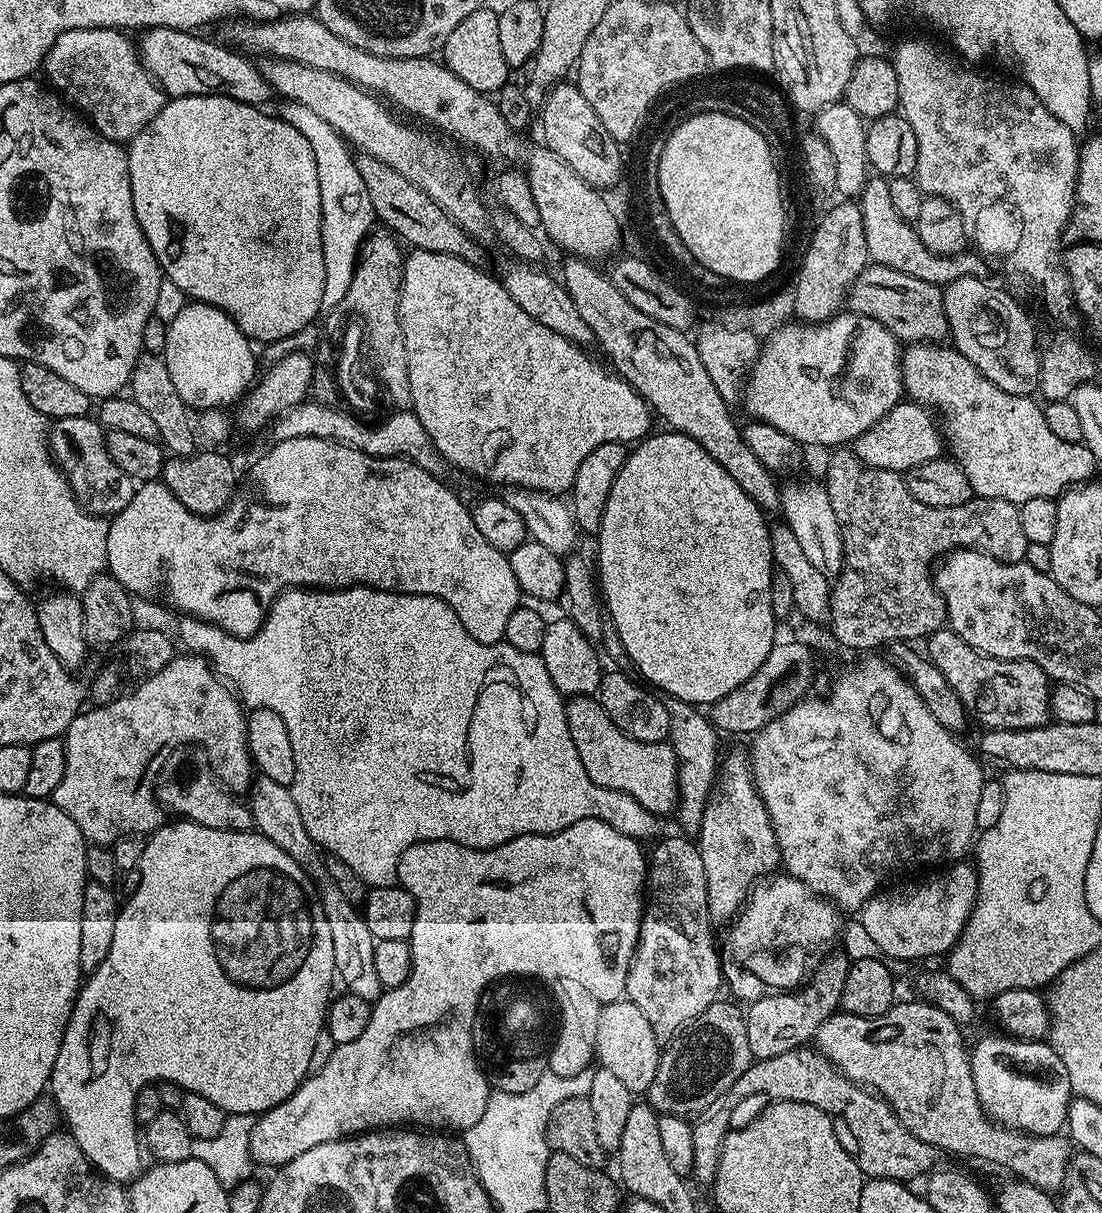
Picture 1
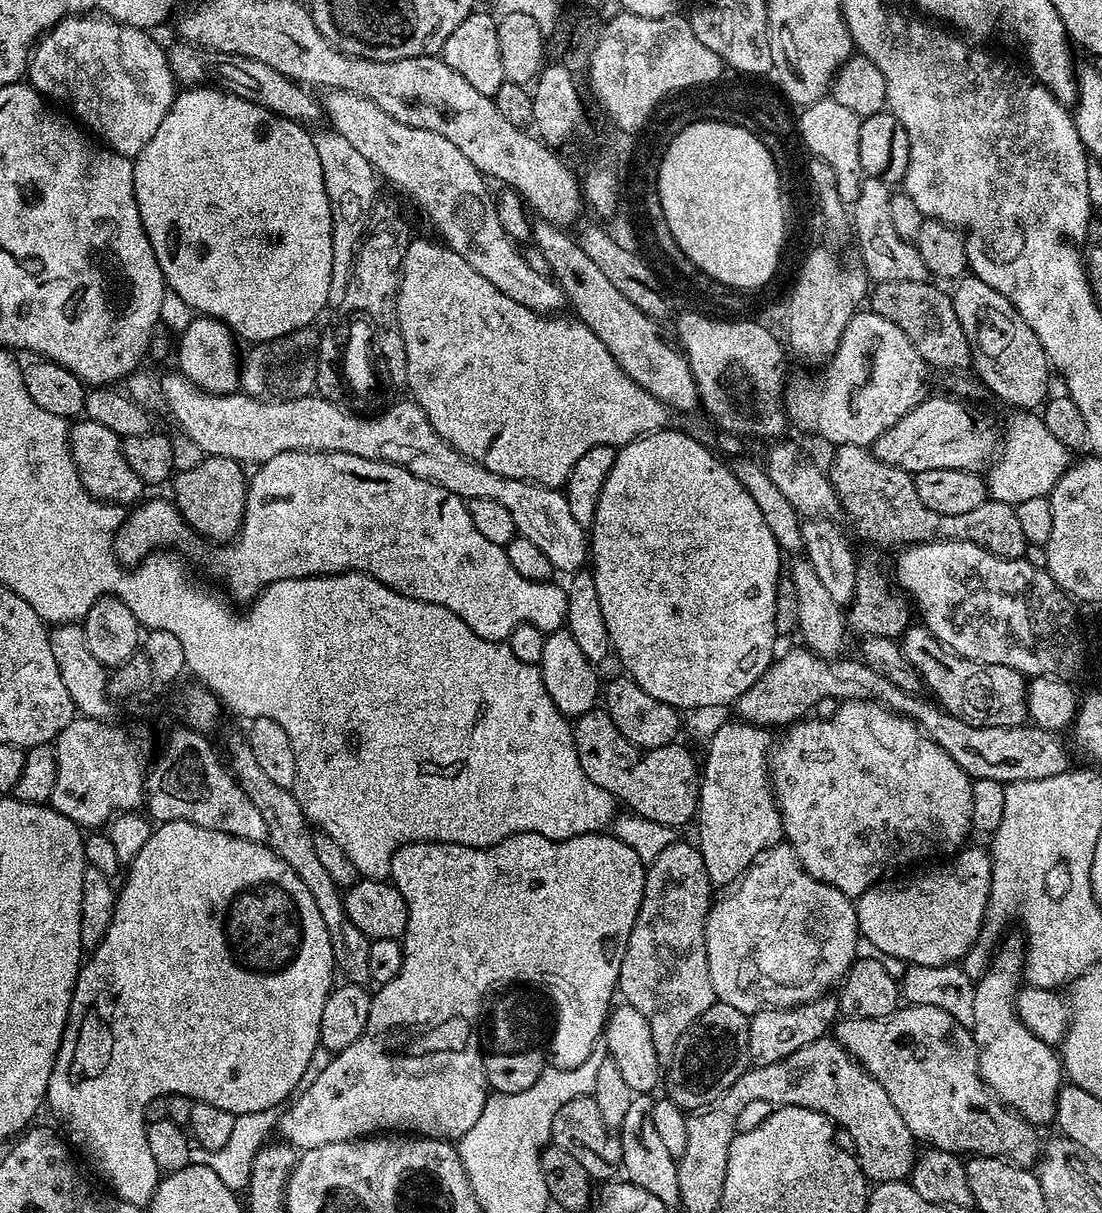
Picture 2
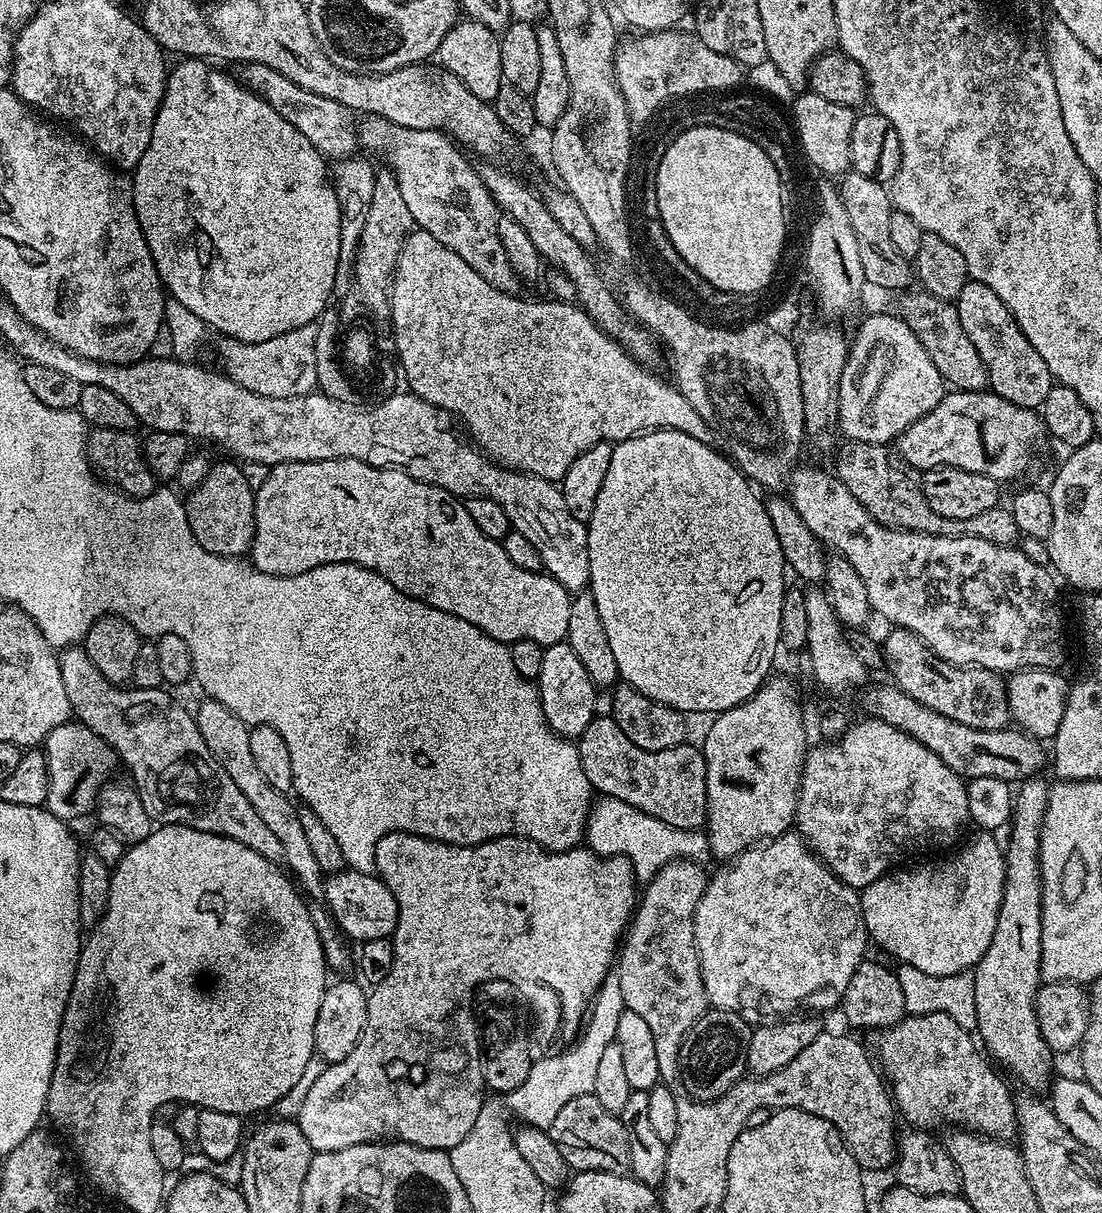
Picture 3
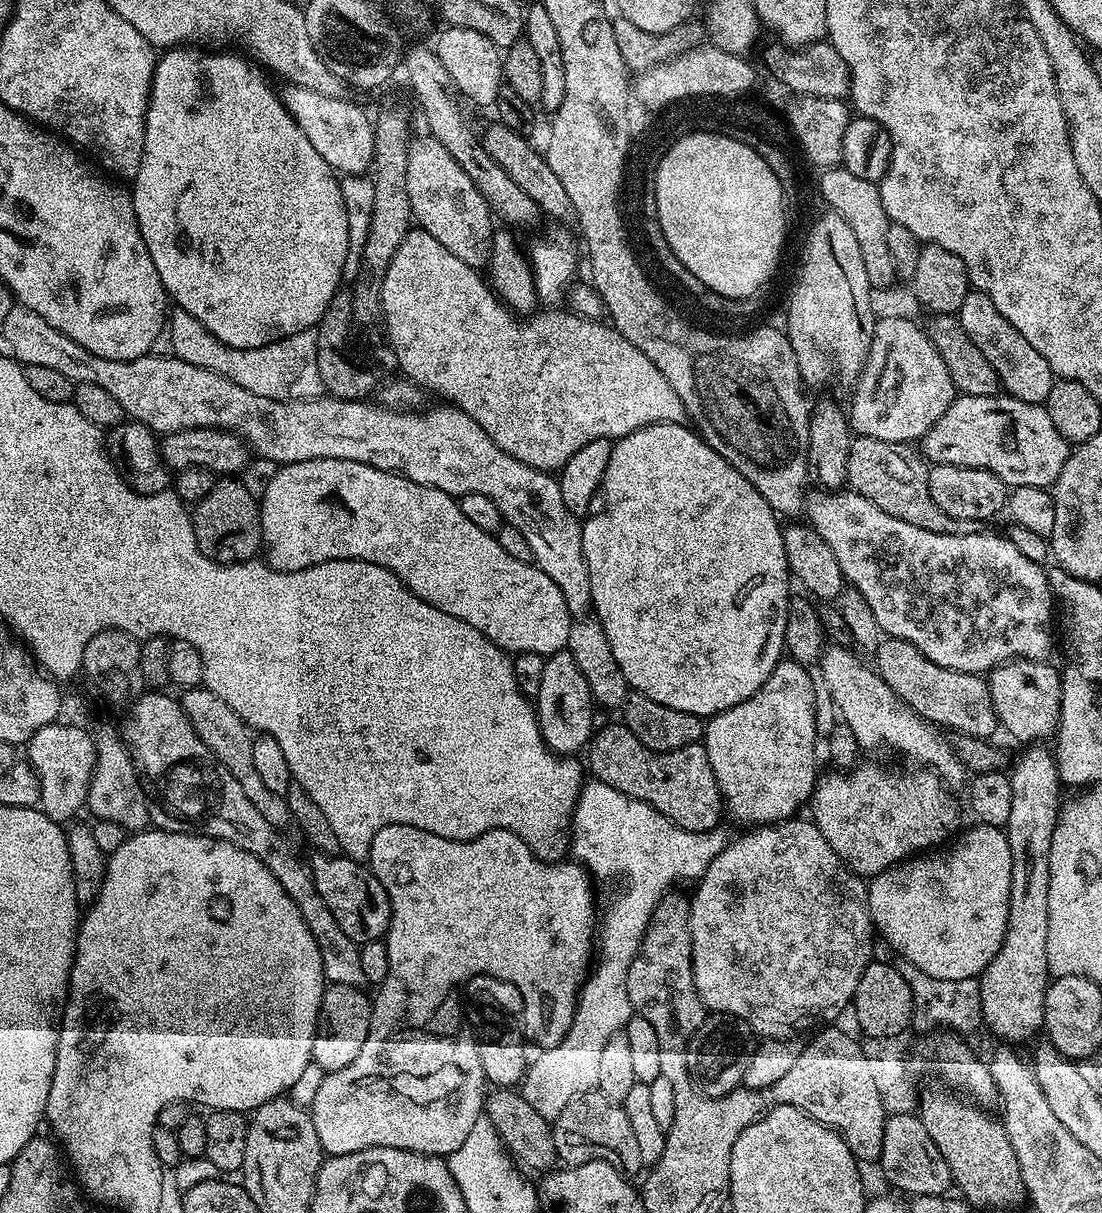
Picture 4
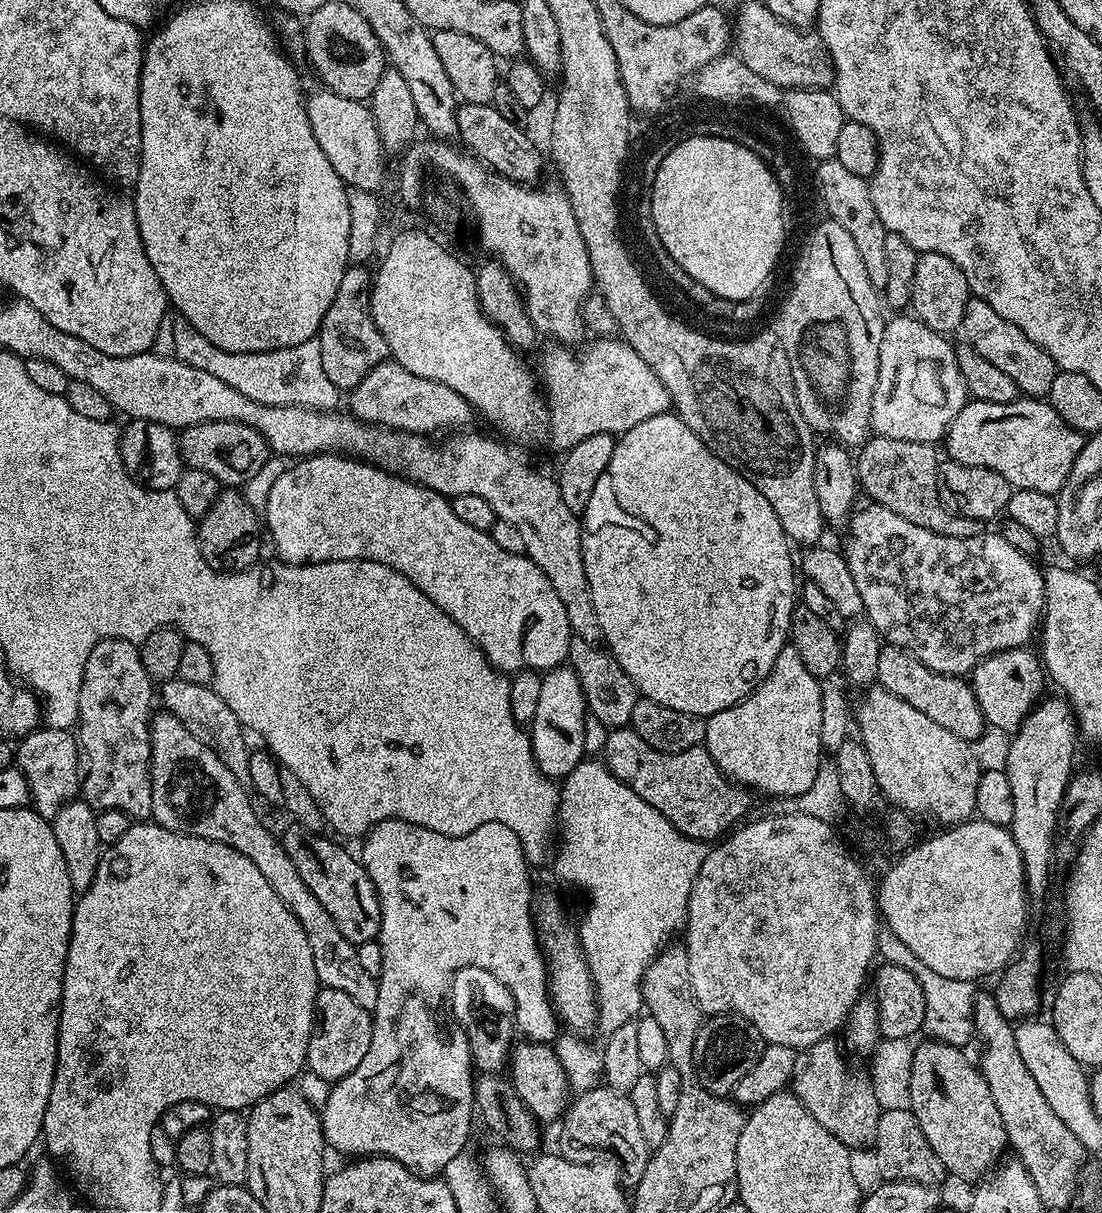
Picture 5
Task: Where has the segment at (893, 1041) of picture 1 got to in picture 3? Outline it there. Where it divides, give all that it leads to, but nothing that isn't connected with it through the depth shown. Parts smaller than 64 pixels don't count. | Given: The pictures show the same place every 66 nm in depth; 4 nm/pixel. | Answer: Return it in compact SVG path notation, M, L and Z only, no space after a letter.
M928 1013L925 1016L908 1014L900 1023L879 1029L875 1036L875 1055L890 1085L890 1095L903 1123L905 1120L908 1126L916 1130L937 1130L936 1128L942 1127L943 1124L952 1124L948 1126L959 1126L970 1132L991 1136L993 1140L1012 1142L1017 1139L1017 1101L1012 1100L1011 1094L1008 1093L1009 1081L993 1067L971 1031L963 1029L944 1013Z

